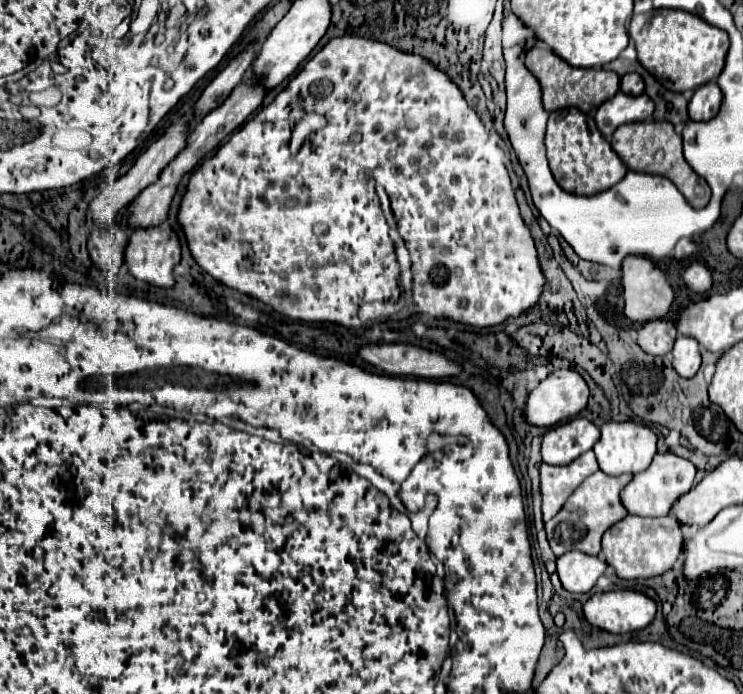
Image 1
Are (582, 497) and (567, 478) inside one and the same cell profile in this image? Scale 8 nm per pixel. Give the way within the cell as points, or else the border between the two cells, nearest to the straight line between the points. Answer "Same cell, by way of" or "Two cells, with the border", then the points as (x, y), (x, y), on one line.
Two cells, with the border (544, 523), (551, 520), (561, 510), (563, 504), (566, 504), (569, 496), (583, 483), (583, 480), (586, 480), (591, 474), (598, 472), (600, 469)

